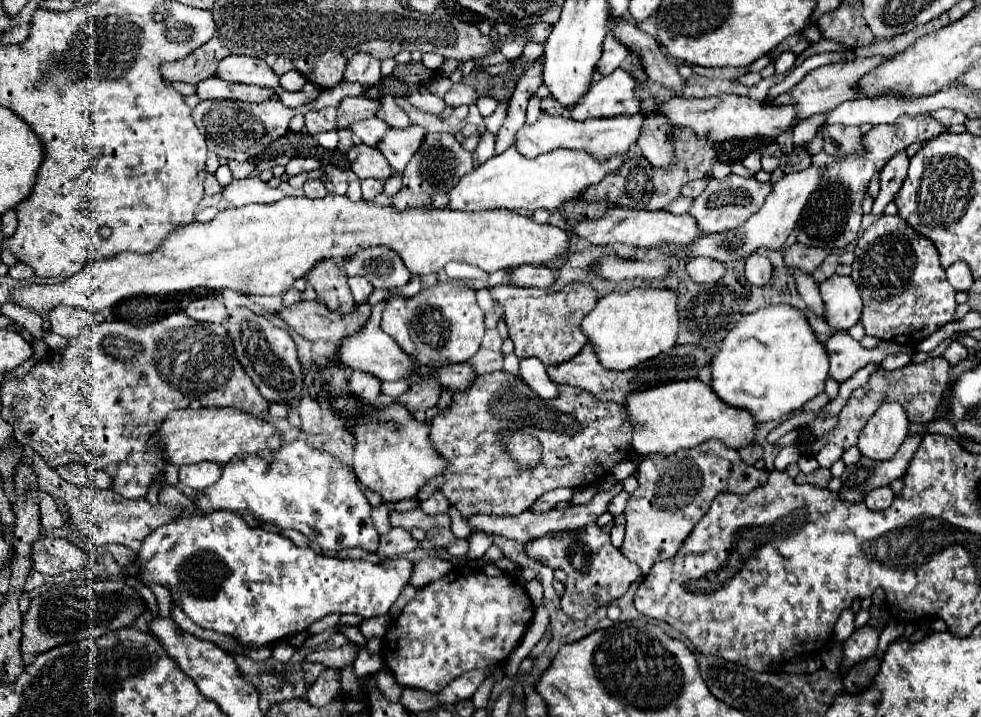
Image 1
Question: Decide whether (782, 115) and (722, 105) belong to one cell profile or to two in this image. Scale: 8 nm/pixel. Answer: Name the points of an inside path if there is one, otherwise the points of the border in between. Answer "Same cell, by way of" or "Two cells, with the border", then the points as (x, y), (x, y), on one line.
Same cell, by way of (739, 115)

